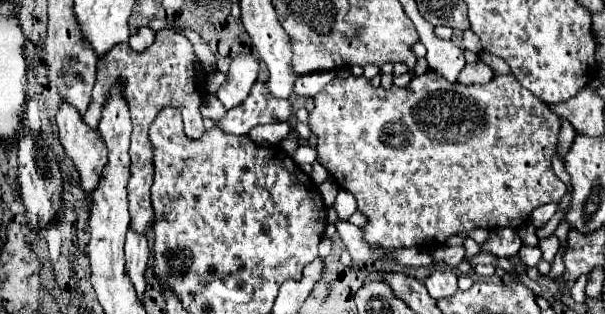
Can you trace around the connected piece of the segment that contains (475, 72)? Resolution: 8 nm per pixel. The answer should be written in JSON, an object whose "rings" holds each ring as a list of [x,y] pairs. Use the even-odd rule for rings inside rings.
{"rings":[[[481,58],[475,62],[475,64],[467,64],[461,72],[459,72],[459,78],[457,82],[461,84],[485,84],[493,78],[493,70],[491,66],[487,66]]]}

